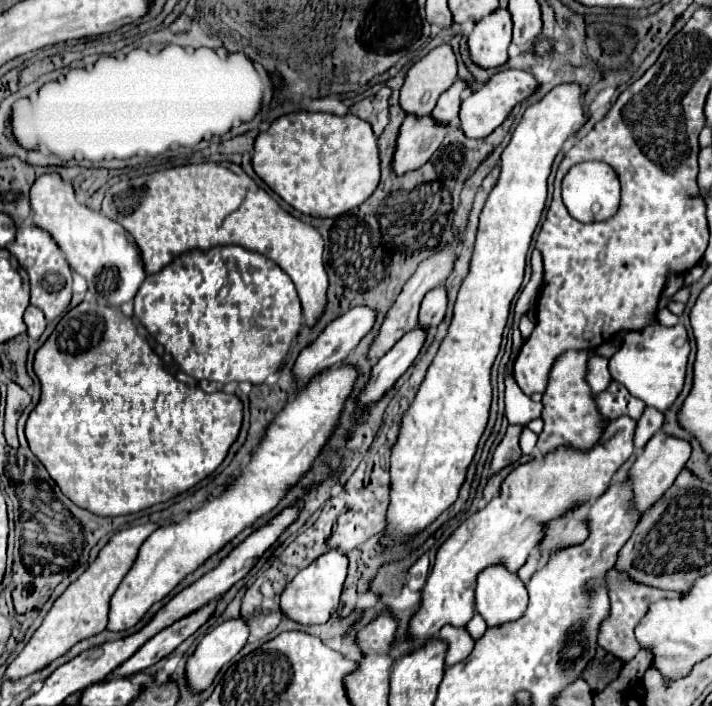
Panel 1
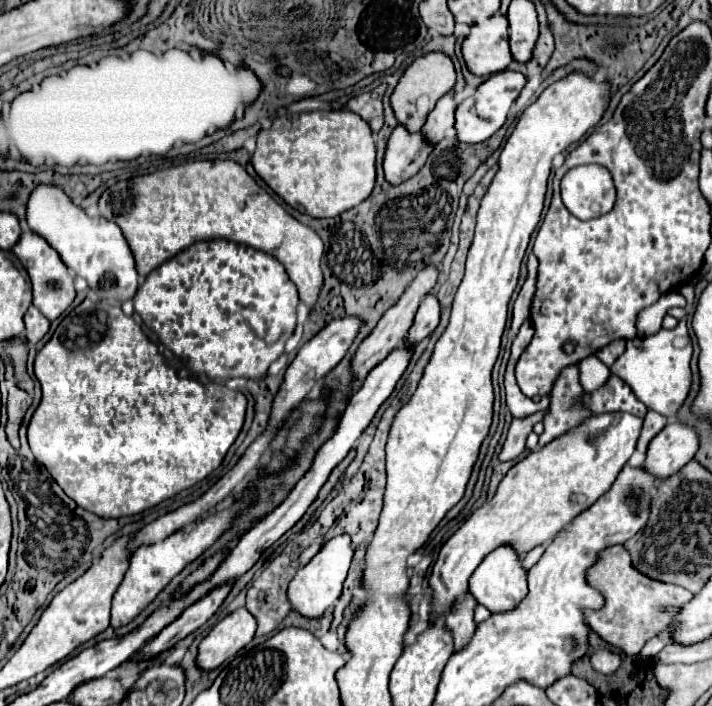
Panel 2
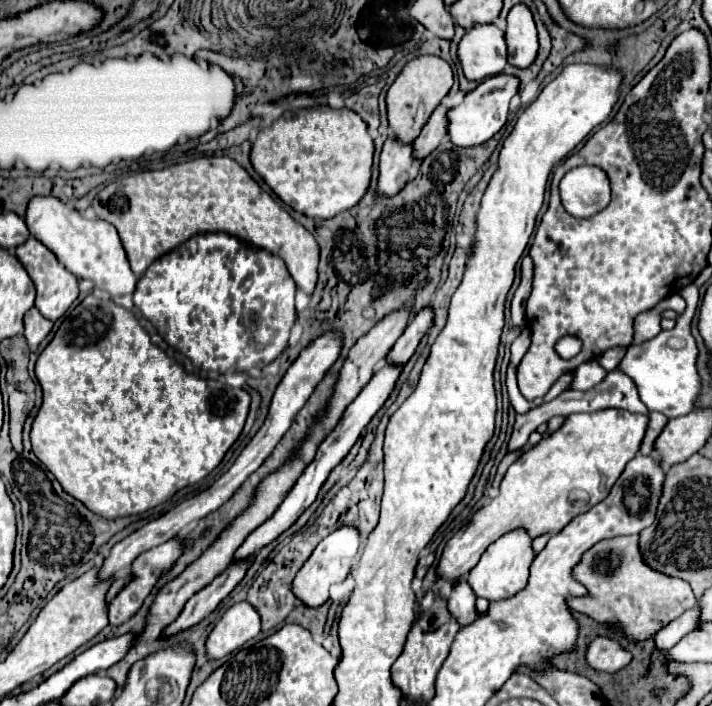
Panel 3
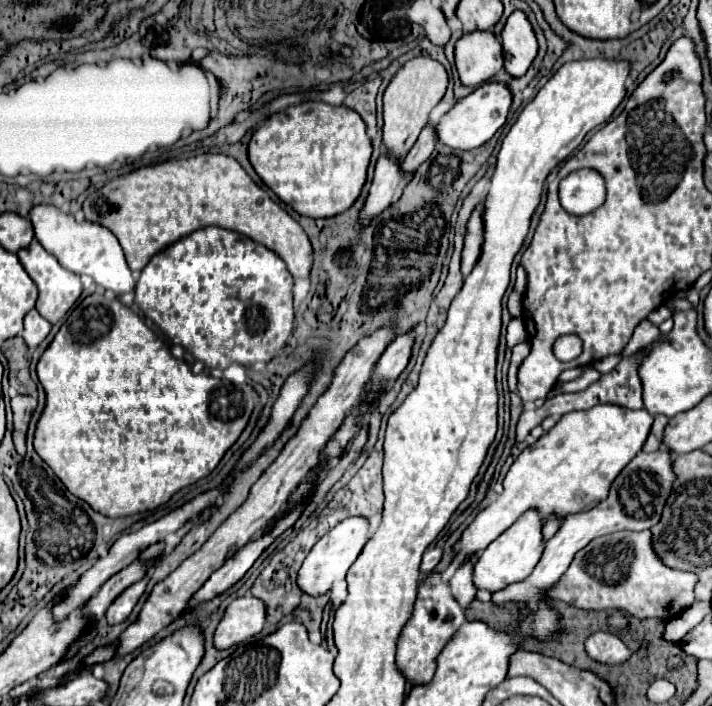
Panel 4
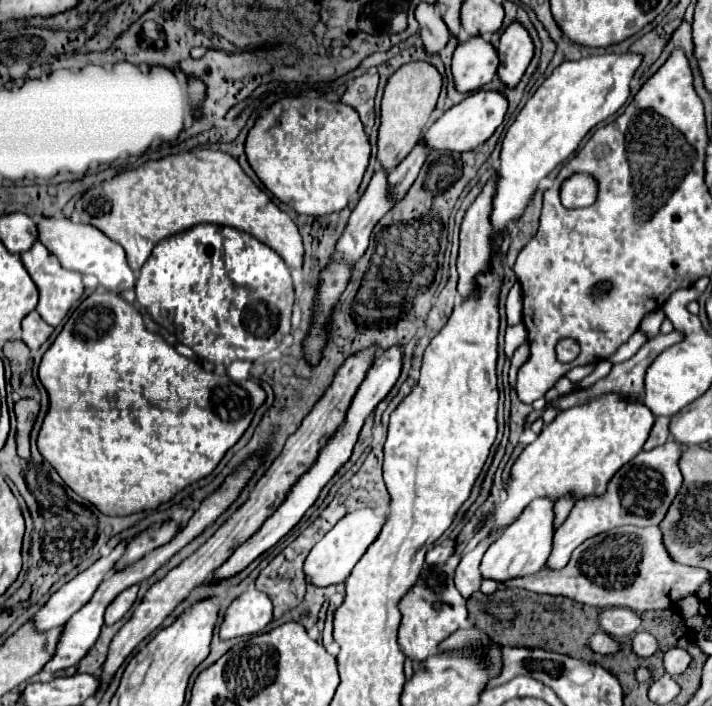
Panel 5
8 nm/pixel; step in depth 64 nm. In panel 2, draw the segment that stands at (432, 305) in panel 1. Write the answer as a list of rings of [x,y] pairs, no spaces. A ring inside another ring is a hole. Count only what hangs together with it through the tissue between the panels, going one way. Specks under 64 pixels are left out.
[[[426,296],[416,312],[416,318],[414,318],[414,324],[412,328],[408,330],[408,336],[404,338],[404,346],[406,348],[412,348],[416,346],[422,338],[426,338],[428,334],[434,332],[434,328],[438,326],[438,320],[440,320],[440,304],[436,300],[436,296]]]

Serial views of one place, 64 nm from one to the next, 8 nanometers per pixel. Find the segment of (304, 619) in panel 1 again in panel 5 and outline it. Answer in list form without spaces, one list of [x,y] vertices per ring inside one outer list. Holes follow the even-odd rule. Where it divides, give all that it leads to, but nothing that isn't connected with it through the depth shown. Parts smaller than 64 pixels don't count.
[[[362,508],[356,512],[346,514],[310,552],[306,564],[304,564],[304,572],[308,576],[308,580],[316,586],[330,586],[330,584],[338,584],[344,582],[348,578],[348,574],[352,572],[352,568],[356,566],[356,560],[360,560],[364,556],[364,552],[370,548],[370,544],[380,536],[384,524],[388,522],[388,516],[376,516],[374,508]]]

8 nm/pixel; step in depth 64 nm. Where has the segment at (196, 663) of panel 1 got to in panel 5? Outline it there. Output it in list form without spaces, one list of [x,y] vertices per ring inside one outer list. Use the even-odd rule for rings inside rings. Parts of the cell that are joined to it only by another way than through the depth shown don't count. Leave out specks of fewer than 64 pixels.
[[[256,588],[246,590],[226,610],[220,626],[220,638],[230,640],[236,636],[260,634],[272,622],[272,610],[272,600],[266,592]]]

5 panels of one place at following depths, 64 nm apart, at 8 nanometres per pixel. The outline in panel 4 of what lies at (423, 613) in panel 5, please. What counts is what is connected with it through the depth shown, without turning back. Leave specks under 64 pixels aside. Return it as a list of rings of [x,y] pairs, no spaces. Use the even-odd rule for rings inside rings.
[[[428,572],[418,586],[418,596],[416,596],[416,602],[412,608],[412,616],[406,622],[406,626],[402,628],[398,642],[396,642],[396,646],[398,646],[396,660],[398,660],[398,668],[402,670],[404,678],[410,680],[412,684],[426,684],[434,676],[436,656],[464,624],[466,624],[464,608],[452,596],[450,584],[444,578],[444,574]]]

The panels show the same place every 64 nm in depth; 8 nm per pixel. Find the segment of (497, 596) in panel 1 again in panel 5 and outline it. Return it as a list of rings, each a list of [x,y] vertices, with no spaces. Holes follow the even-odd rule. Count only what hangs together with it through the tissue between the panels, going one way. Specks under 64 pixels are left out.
[[[550,496],[536,498],[532,500],[526,510],[518,516],[516,522],[512,522],[502,536],[486,550],[482,558],[482,578],[494,578],[496,582],[508,580],[508,578],[518,578],[518,576],[528,576],[538,570],[542,570],[548,562],[548,556],[552,552],[554,544],[554,504],[556,500]]]

